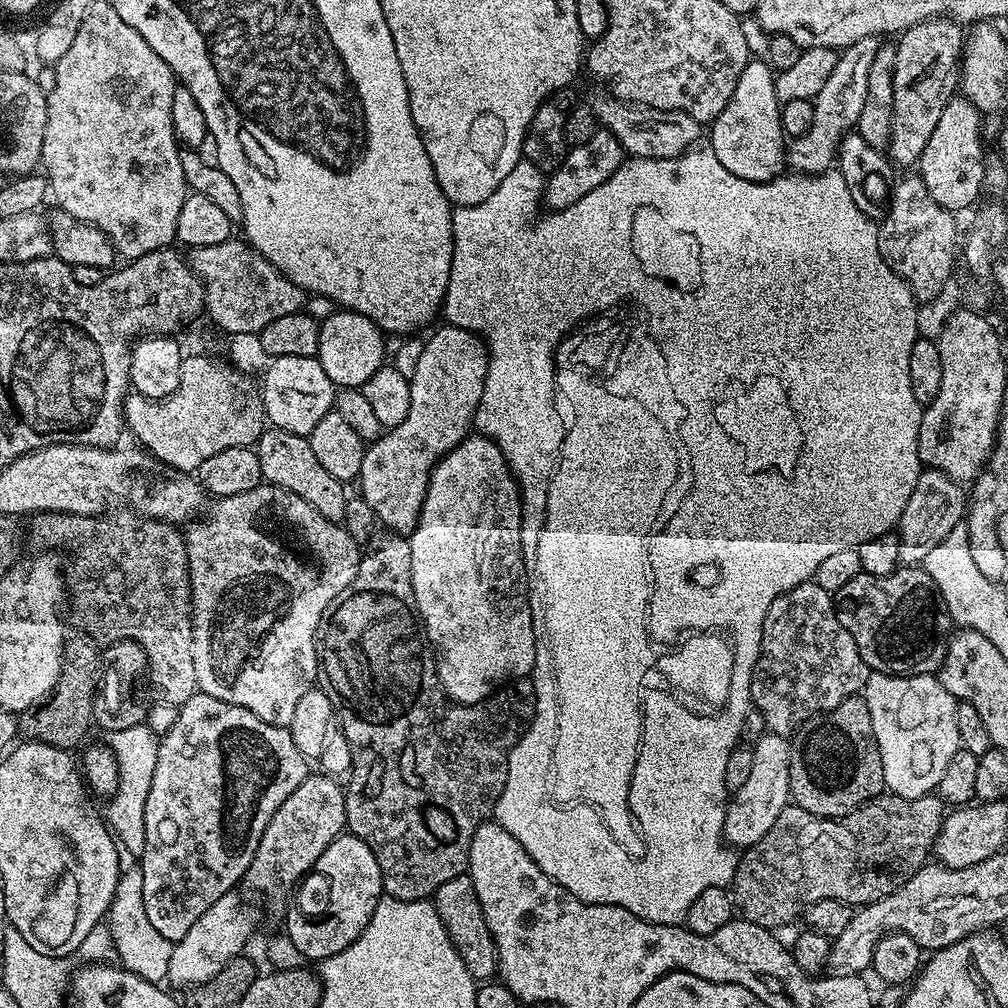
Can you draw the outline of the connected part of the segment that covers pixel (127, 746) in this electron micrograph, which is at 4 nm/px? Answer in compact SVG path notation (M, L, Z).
M145 722L127 730L109 733L106 743L115 754L119 776L117 789L112 796L114 800L110 801L108 808L105 807L104 810L105 821L123 851L138 858L145 849L146 797L150 792L151 779L154 778L155 763L160 749L159 735Z

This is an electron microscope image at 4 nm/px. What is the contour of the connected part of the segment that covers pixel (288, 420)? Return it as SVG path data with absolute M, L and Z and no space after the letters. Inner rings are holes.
M277 356L269 364L272 365L264 372L264 384L262 380L258 388L267 423L278 430L308 437L318 421L333 411L336 385L330 382L315 356Z

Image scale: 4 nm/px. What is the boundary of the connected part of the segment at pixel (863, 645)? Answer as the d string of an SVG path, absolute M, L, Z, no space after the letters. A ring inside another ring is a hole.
M901 566L896 571L885 576L875 576L859 572L856 577L850 579L841 589L834 593L836 601L836 613L838 622L846 626L850 638L854 638L854 646L858 646L858 654L862 654L862 662L873 672L885 672L891 676L930 676L939 673L940 667L944 665L944 655L948 649L949 639L954 631L954 621L948 615L947 606L944 605L942 594L939 593L938 586L934 584L931 571L924 566Z

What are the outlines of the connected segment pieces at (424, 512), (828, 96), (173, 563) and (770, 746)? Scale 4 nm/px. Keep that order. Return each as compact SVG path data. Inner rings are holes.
M469 434L434 466L416 529L410 533L410 578L416 611L434 649L436 673L454 704L477 704L497 688L532 675L536 647L534 622L524 604L521 519L520 486L493 440Z
M867 36L852 43L850 47L843 49L837 55L834 70L831 71L825 86L813 100L815 112L811 129L802 136L793 137L787 145L787 163L790 168L793 167L800 171L797 173L815 176L820 172L829 171L835 163L841 138L855 127L858 115L862 112L863 103L866 100L870 67L874 63L879 45L877 37Z
M120 510L117 511L115 514L105 514L102 516L72 516L69 512L37 512L35 515L31 517L32 520L32 540L34 543L37 544L37 549L40 550L56 550L52 548L65 548L66 551L72 555L72 561L69 564L66 564L67 568L67 576L66 576L66 592L67 595L70 597L70 604L72 600L72 620L74 623L77 624L79 631L83 633L83 635L91 638L93 641L101 642L100 640L104 640L103 643L105 645L114 644L122 640L131 640L133 645L137 649L140 648L144 651L144 656L148 659L148 668L152 671L152 680L154 683L157 684L158 687L164 691L163 699L167 701L167 703L175 704L177 706L186 703L190 697L198 690L196 686L196 679L194 678L194 638L192 637L192 591L190 590L190 578L188 577L188 546L185 540L185 537L182 535L181 529L177 527L175 524L167 524L165 520L153 520L143 514L137 514L135 511L132 510Z
M765 734L754 744L754 767L742 790L731 793L724 819L724 839L729 845L743 850L754 846L766 835L766 830L774 826L774 821L790 803L790 750L791 743L785 737Z

